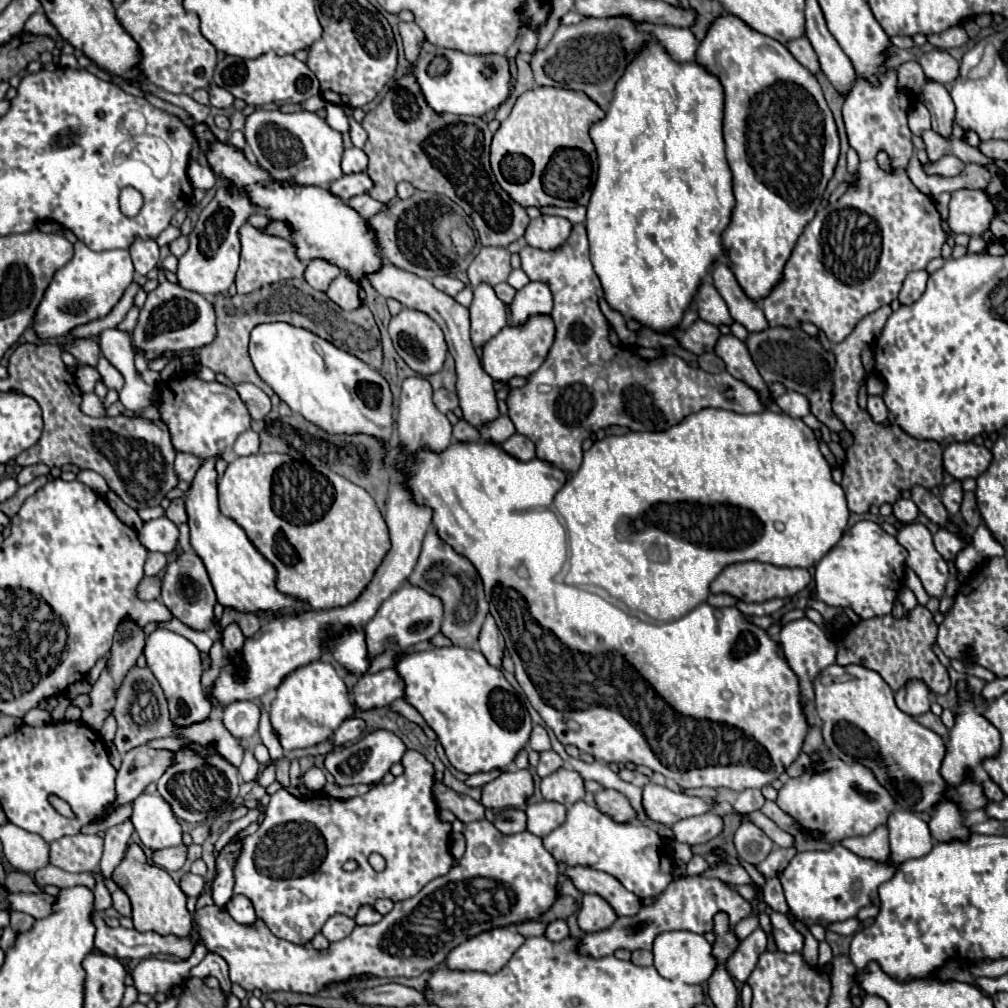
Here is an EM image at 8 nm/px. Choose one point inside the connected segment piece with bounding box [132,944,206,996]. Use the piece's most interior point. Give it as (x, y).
(152, 975)

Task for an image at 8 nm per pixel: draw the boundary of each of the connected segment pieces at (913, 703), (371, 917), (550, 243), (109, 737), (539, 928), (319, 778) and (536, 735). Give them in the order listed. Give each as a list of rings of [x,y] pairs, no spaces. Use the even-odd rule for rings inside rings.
[[[922,680],[906,682],[896,692],[896,704],[902,712],[910,716],[920,716],[930,710],[930,690]]]
[[[362,906],[354,920],[362,926],[362,924],[376,924],[376,922],[380,922],[380,918],[382,918],[382,914],[376,912],[374,906]]]
[[[540,216],[530,220],[526,228],[526,242],[540,250],[554,250],[562,246],[572,232],[572,222],[560,216]]]
[[[110,714],[106,718],[106,720],[100,730],[100,736],[104,741],[111,742],[115,738],[116,730],[117,730],[116,719],[112,714]]]
[[[532,920],[532,922],[522,922],[522,924],[518,924],[518,926],[516,926],[516,932],[522,934],[524,938],[530,938],[530,936],[542,936],[542,934],[544,934],[544,928],[546,928],[544,922]]]
[[[310,768],[310,770],[306,770],[302,778],[304,778],[306,788],[308,788],[308,790],[312,790],[312,792],[322,790],[322,788],[324,788],[324,784],[326,784],[324,770],[320,770],[320,768]]]
[[[534,726],[532,730],[532,736],[530,736],[530,748],[536,750],[536,752],[546,752],[550,750],[550,738],[548,738],[548,732],[542,728],[542,726]]]

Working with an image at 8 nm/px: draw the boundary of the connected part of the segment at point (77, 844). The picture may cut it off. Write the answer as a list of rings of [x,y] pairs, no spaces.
[[[96,834],[64,836],[50,844],[50,864],[68,872],[92,872],[102,858],[104,840]]]

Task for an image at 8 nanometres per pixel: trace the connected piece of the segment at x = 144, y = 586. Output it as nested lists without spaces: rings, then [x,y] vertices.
[[[144,576],[144,578],[140,580],[140,586],[136,588],[138,598],[140,598],[140,600],[156,600],[156,598],[160,598],[160,584],[162,584],[160,576],[156,576],[156,578]]]

